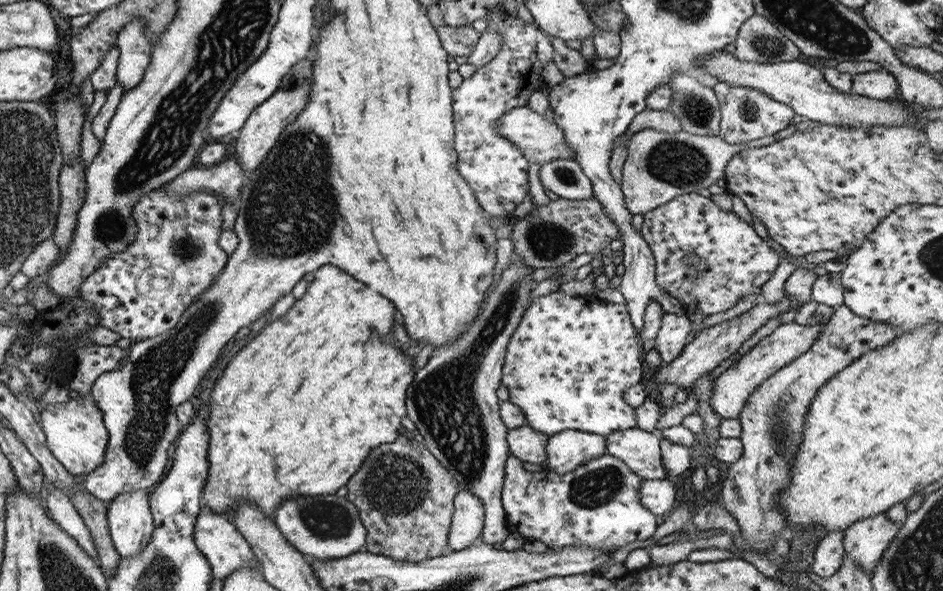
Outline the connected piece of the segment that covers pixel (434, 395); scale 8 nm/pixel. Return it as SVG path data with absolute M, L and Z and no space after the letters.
M513 255L507 267L501 270L501 279L497 281L493 291L489 293L485 307L483 307L483 311L480 313L480 315L477 316L476 320L470 324L470 327L458 339L455 339L452 343L445 343L443 346L433 349L425 365L422 368L416 370L413 380L410 382L407 390L405 390L406 416L409 418L409 420L411 420L411 422L413 422L417 432L421 434L421 438L423 438L423 446L441 463L441 466L444 466L452 474L452 477L458 481L459 490L467 490L469 494L477 496L477 500L481 502L481 508L483 510L484 516L483 529L482 533L480 534L479 541L494 545L499 545L502 541L504 541L507 537L507 534L509 534L512 530L508 520L506 519L506 514L502 510L500 502L500 493L504 481L504 462L506 461L509 452L506 443L507 428L503 422L501 422L498 413L499 400L495 395L495 390L497 390L497 386L500 384L501 371L503 368L502 364L504 361L505 349L507 343L509 342L509 337L513 334L513 331L519 324L521 315L525 313L524 310L529 304L528 296L537 284L535 281L532 281L530 277L530 274L534 271L534 269L535 268L531 268L530 266L525 266L524 262L521 262L518 256Z

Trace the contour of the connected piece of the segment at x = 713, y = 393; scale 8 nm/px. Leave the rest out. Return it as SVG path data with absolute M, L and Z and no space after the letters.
M793 321L781 323L771 334L759 340L752 349L731 363L726 371L721 372L714 379L710 390L710 406L712 406L713 412L721 420L727 418L737 419L749 395L757 386L776 370L809 350L824 324L825 322L820 322L815 326L805 326L795 324Z

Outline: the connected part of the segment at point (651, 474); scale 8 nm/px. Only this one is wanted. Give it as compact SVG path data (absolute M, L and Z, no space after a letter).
M637 427L612 430L604 435L604 454L614 456L643 479L667 479L661 464L659 438Z

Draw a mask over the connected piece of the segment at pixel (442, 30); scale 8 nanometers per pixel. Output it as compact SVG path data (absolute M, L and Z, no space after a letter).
M443 24L435 32L437 32L441 48L452 57L467 57L480 35L470 25L447 27L447 25Z

